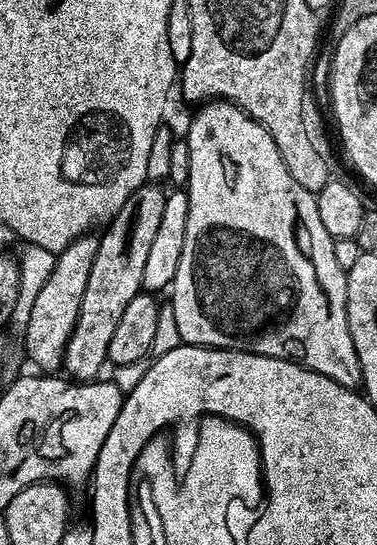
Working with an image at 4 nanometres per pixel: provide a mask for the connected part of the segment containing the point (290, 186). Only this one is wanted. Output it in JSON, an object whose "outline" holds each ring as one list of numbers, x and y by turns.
{"outline":[[210,99,198,109,201,110,194,115,187,134,191,151,191,171,187,186,187,235,183,239,183,256,179,259,179,271,175,271,175,279,171,286,171,308,182,342,186,345,208,345,210,349,238,349,241,353,258,353,280,361,294,361,302,369,327,375,327,379,335,379,335,383,348,389,357,389,361,385,361,368,359,355,355,355,355,343,351,339,347,319,347,273,339,267,339,262,335,259,334,237,327,233,322,220,319,219,316,196,307,191,307,187,295,183,291,171,287,171,287,163,283,163,283,155,279,155,279,147,275,147,275,139,271,139,267,130,258,121,248,117,238,105,220,99]]}

